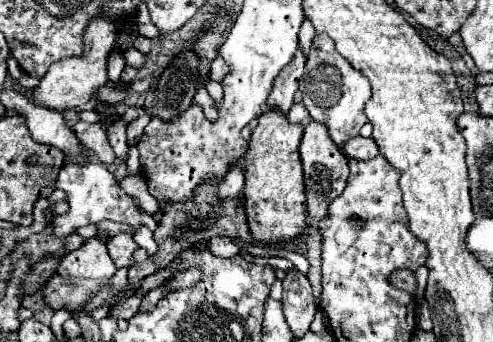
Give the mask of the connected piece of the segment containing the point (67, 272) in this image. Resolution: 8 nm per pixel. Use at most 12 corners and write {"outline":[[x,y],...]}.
{"outline":[[97,237],[59,261],[61,277],[107,281],[115,263]]}

